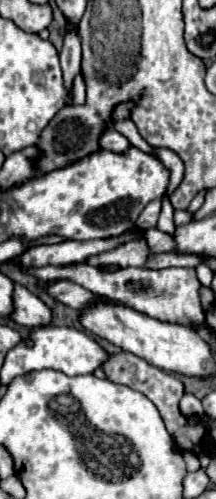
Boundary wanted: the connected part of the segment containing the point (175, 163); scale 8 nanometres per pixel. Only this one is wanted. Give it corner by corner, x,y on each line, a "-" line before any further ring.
153,148
165,167
170,171
170,183
167,190
168,197
176,190
184,177
184,163
181,158
171,150

